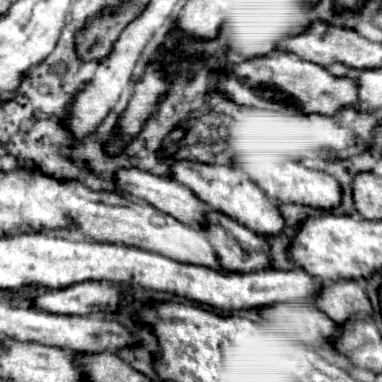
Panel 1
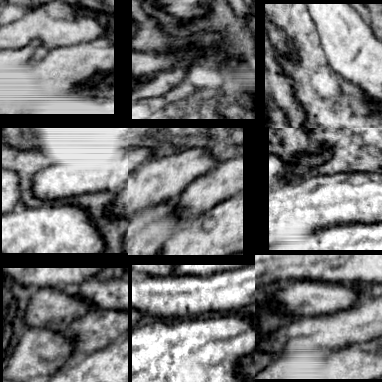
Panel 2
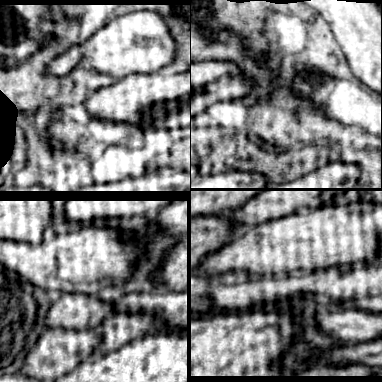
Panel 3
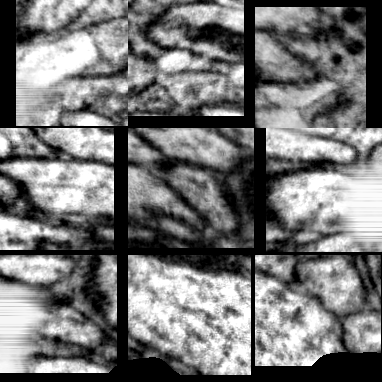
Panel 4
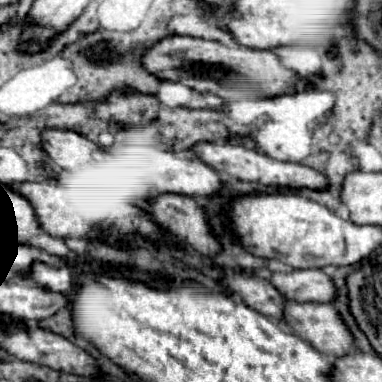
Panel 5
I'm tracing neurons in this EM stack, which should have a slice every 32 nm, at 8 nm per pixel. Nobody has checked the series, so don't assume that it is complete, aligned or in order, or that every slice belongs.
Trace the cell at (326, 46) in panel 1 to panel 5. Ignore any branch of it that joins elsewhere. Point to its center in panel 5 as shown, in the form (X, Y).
(259, 16)

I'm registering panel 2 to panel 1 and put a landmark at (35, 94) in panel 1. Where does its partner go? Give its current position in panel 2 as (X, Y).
(345, 114)

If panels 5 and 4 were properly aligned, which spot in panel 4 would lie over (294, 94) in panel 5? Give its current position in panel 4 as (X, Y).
(289, 79)

